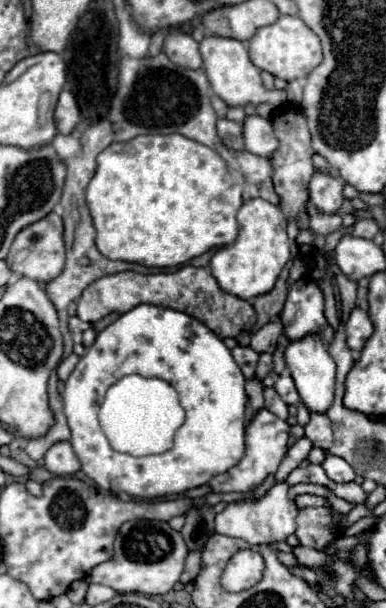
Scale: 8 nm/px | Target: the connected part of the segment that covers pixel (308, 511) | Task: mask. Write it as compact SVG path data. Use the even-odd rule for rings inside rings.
M331 506L301 508L297 516L297 540L301 546L313 546L315 550L327 550L335 540L335 528L345 522L345 516Z

